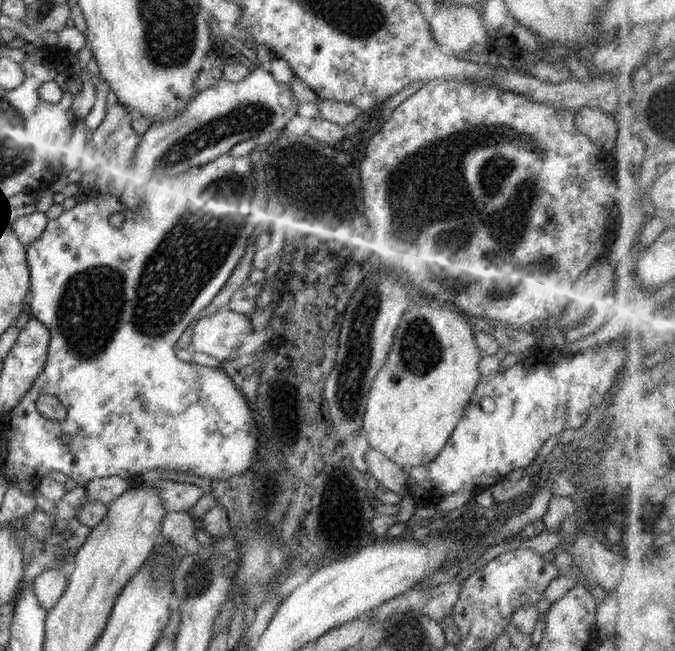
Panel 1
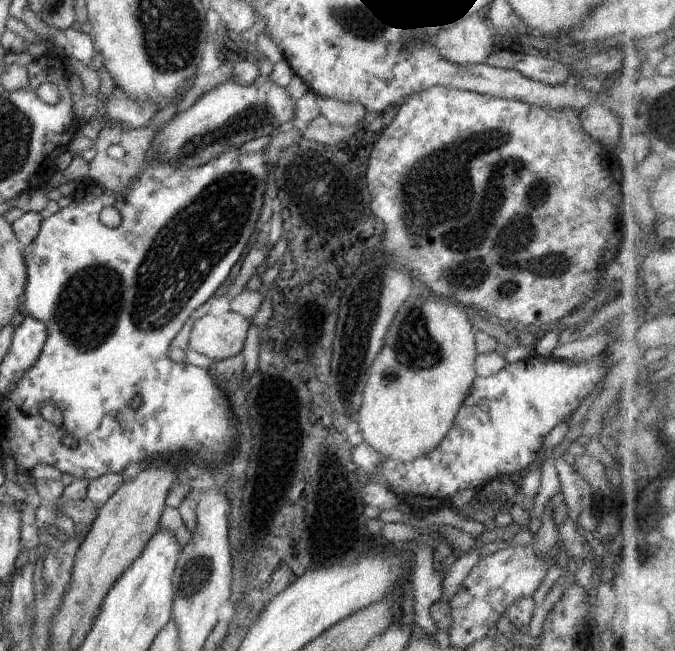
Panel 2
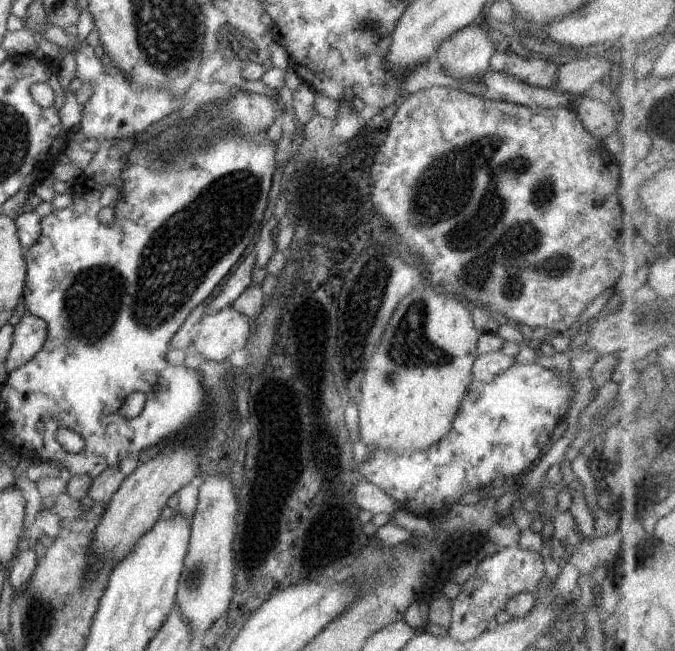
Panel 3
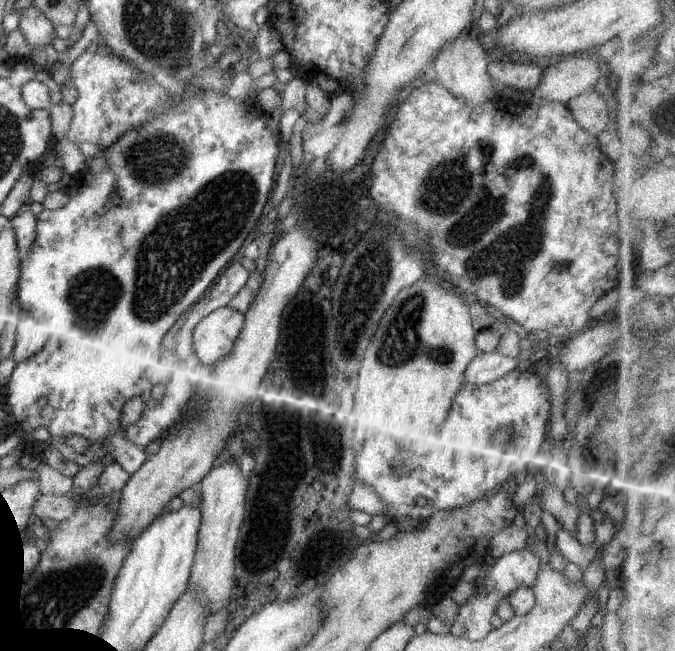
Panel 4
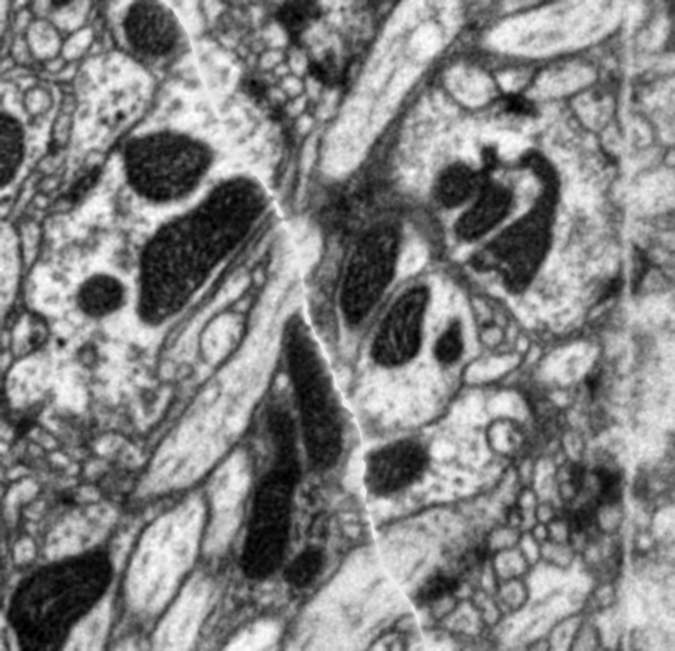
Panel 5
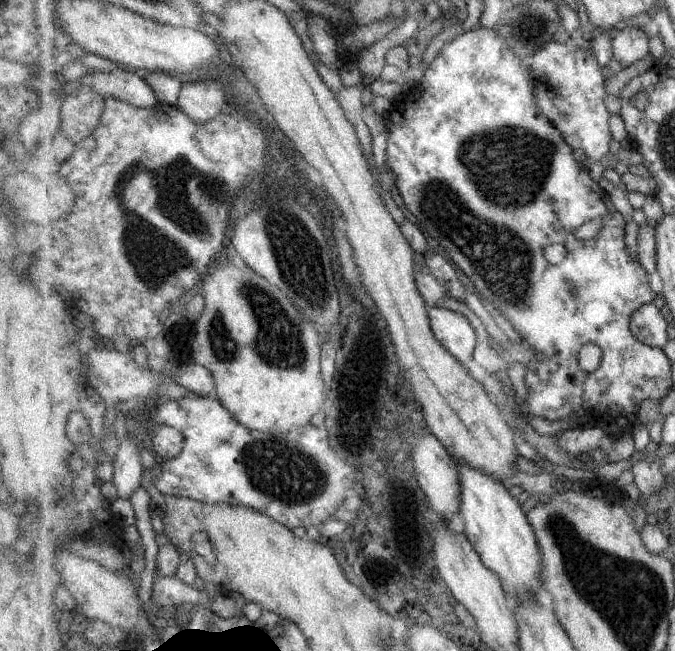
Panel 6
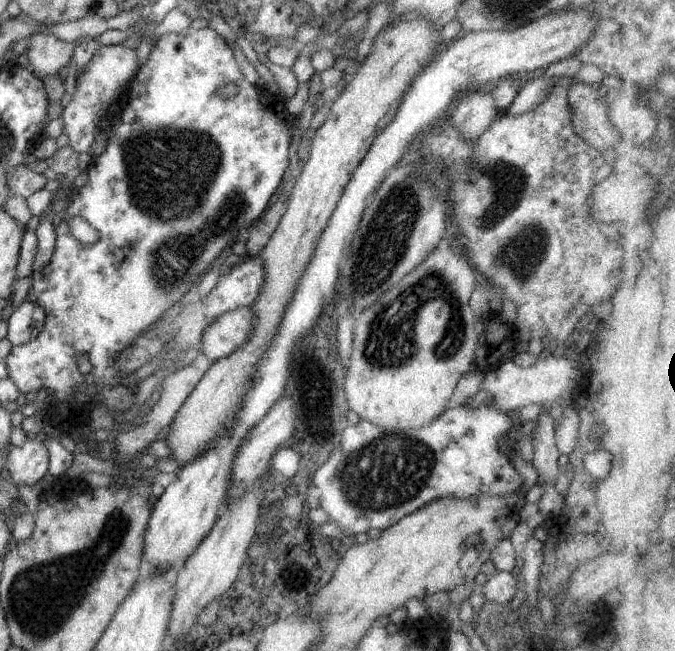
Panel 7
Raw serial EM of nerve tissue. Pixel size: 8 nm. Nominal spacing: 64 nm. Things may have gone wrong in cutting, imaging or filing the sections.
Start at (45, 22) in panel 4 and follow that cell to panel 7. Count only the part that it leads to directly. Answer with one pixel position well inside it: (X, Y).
(48, 54)

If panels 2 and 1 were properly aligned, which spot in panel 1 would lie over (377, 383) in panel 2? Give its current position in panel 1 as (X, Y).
(381, 385)

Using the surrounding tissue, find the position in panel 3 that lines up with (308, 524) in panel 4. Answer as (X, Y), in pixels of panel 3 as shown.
(304, 523)

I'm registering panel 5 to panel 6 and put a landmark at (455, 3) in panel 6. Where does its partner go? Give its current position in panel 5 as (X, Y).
(217, 0)

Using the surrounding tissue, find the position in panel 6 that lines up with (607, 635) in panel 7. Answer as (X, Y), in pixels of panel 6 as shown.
(67, 635)

